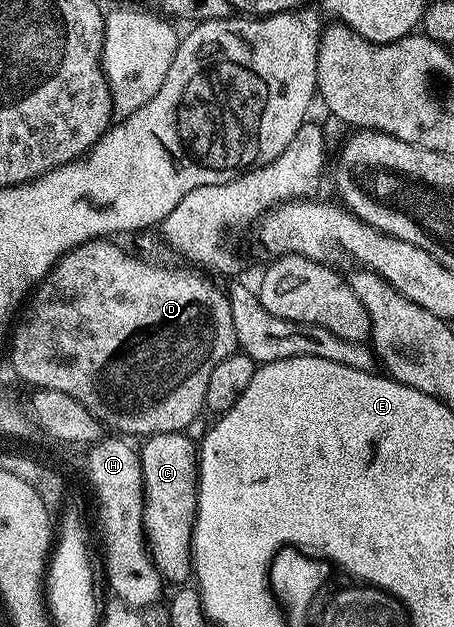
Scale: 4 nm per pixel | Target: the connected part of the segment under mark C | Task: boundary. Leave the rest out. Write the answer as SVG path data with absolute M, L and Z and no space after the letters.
M186 432L181 433L158 433L152 437L146 438L142 442L139 449L139 462L141 463L141 471L143 472L143 536L147 539L147 548L155 566L159 568L159 575L164 582L170 583L172 586L179 587L184 583L190 582L193 577L193 566L191 564L191 536L195 533L195 512L197 511L197 495L199 494L199 450L196 442L191 442L187 438Z

